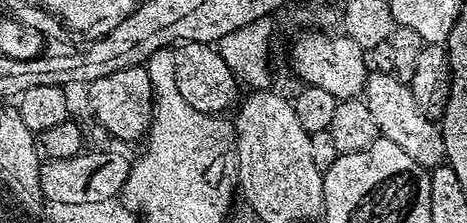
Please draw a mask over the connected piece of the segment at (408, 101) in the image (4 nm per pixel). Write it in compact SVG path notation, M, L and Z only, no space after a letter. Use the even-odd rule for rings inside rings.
M370 73L369 79L365 81L363 100L375 119L378 135L391 140L391 144L399 144L399 148L403 148L403 152L407 152L415 164L430 171L446 161L441 127L419 112L419 105L415 104L408 82L400 82L394 74Z

